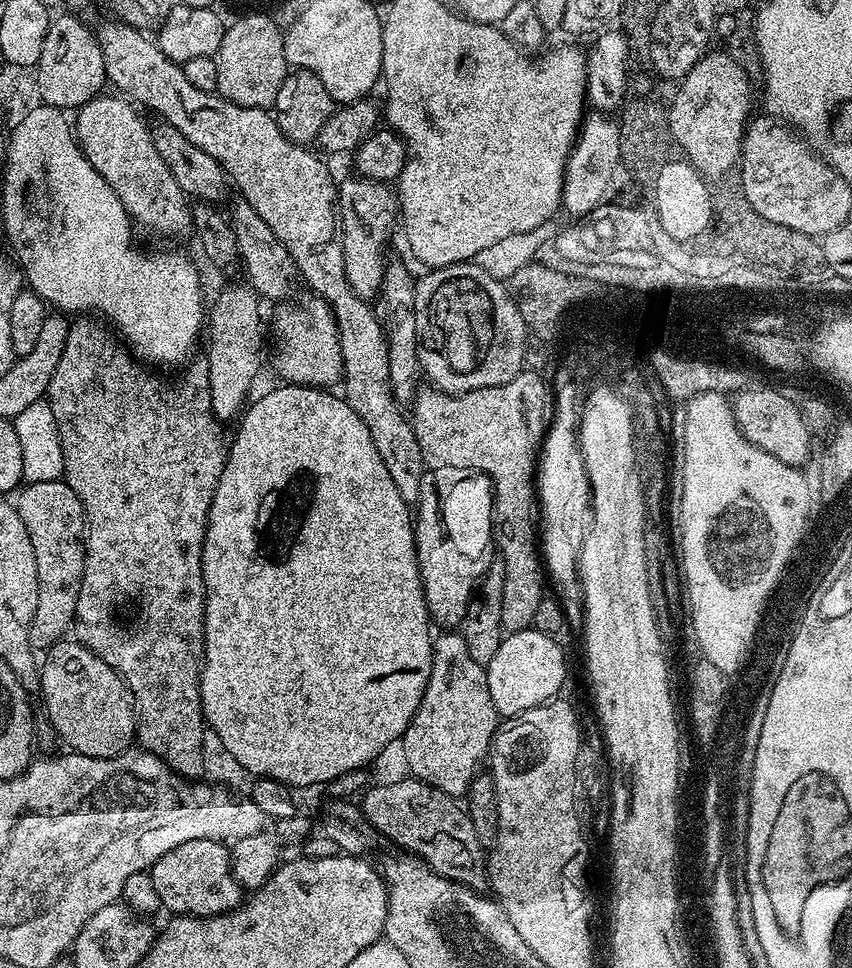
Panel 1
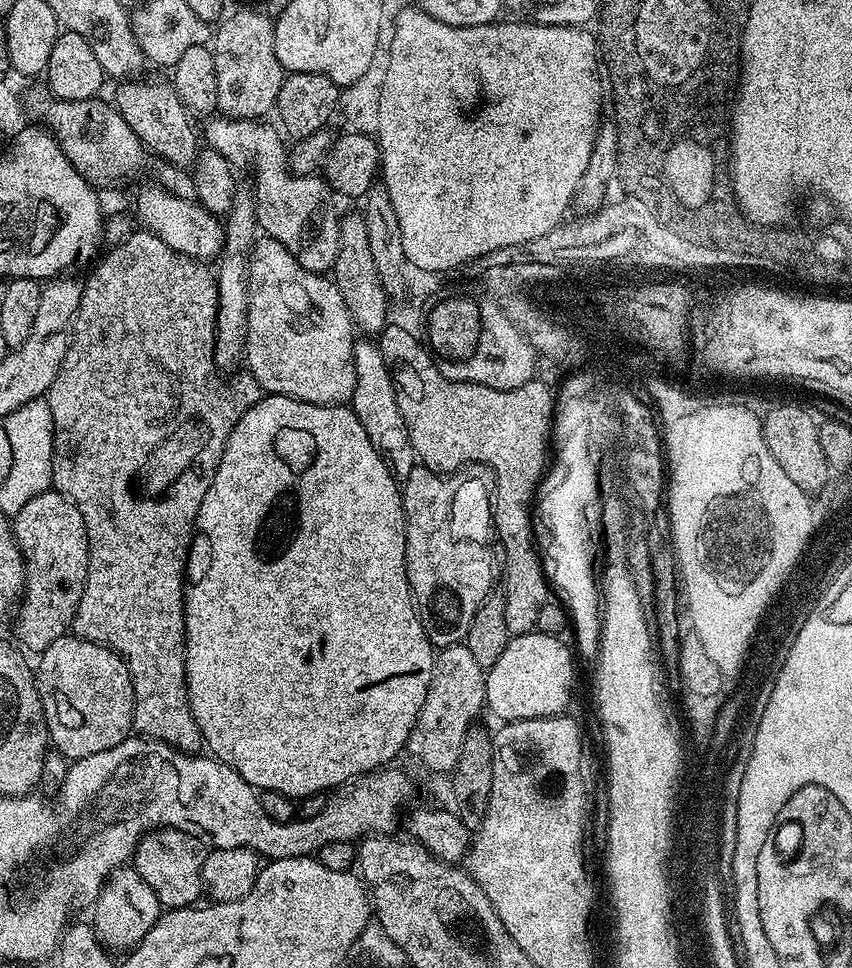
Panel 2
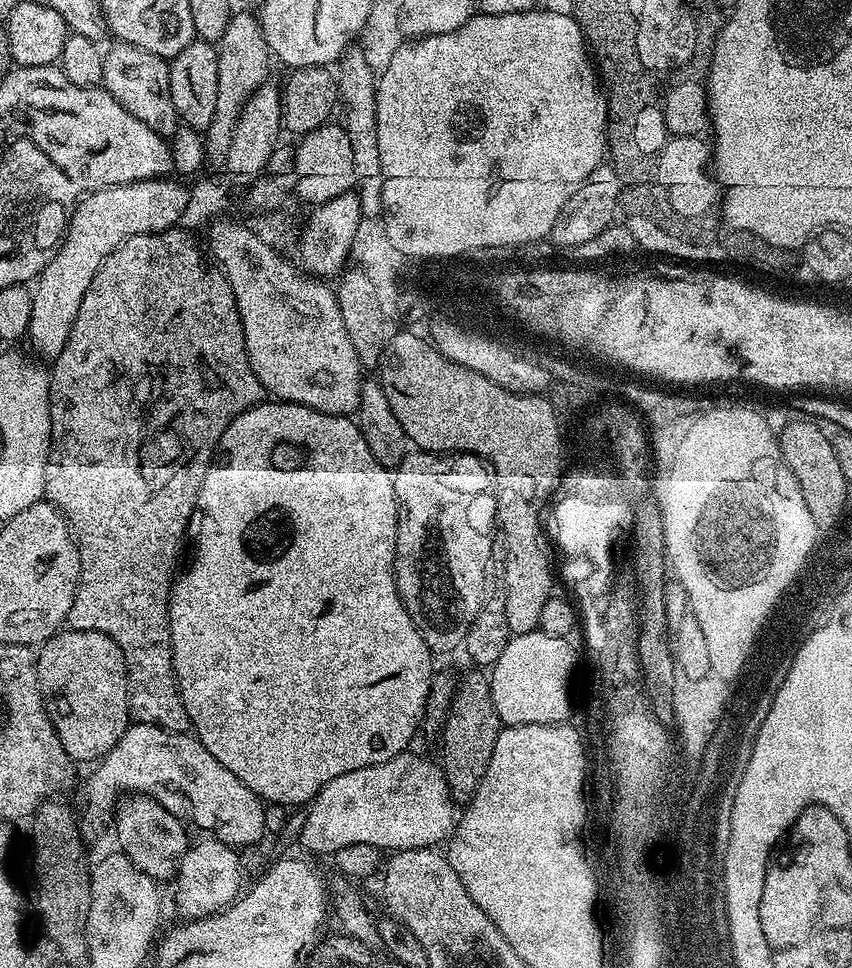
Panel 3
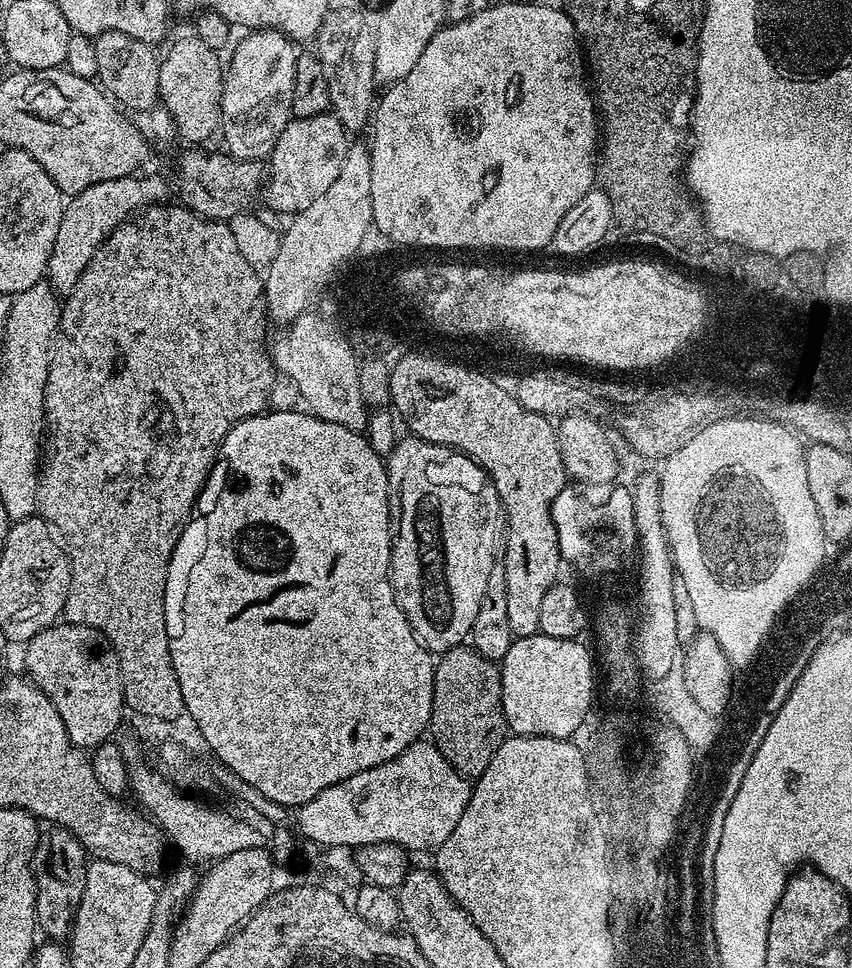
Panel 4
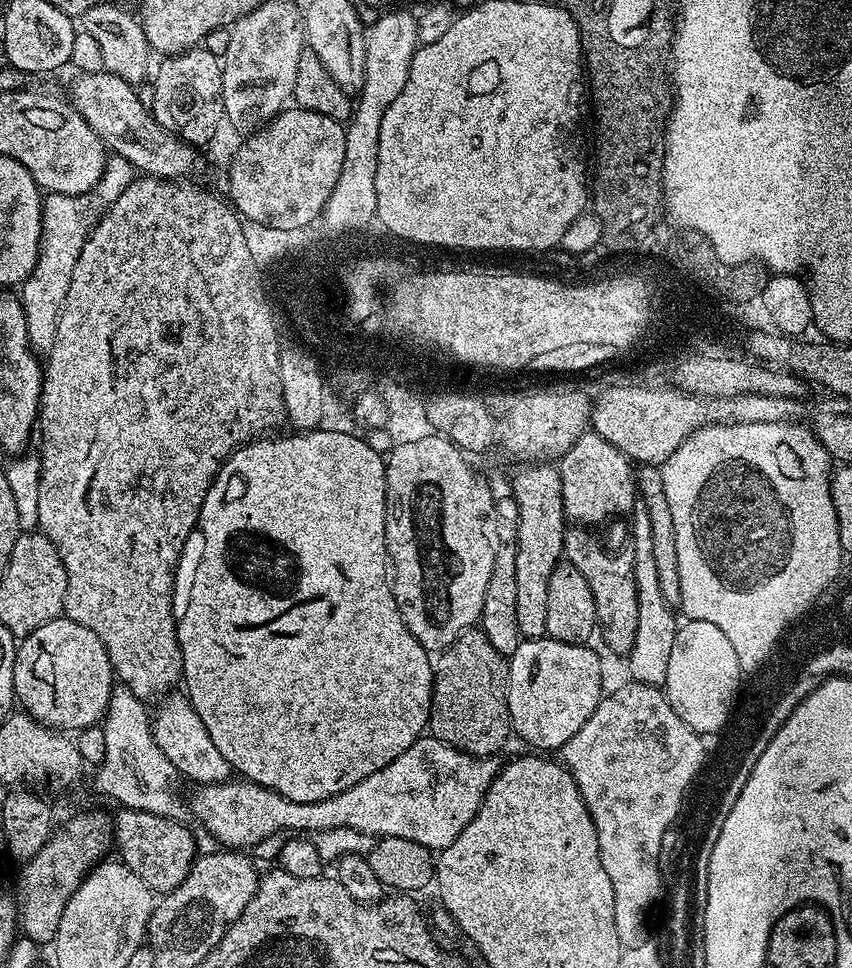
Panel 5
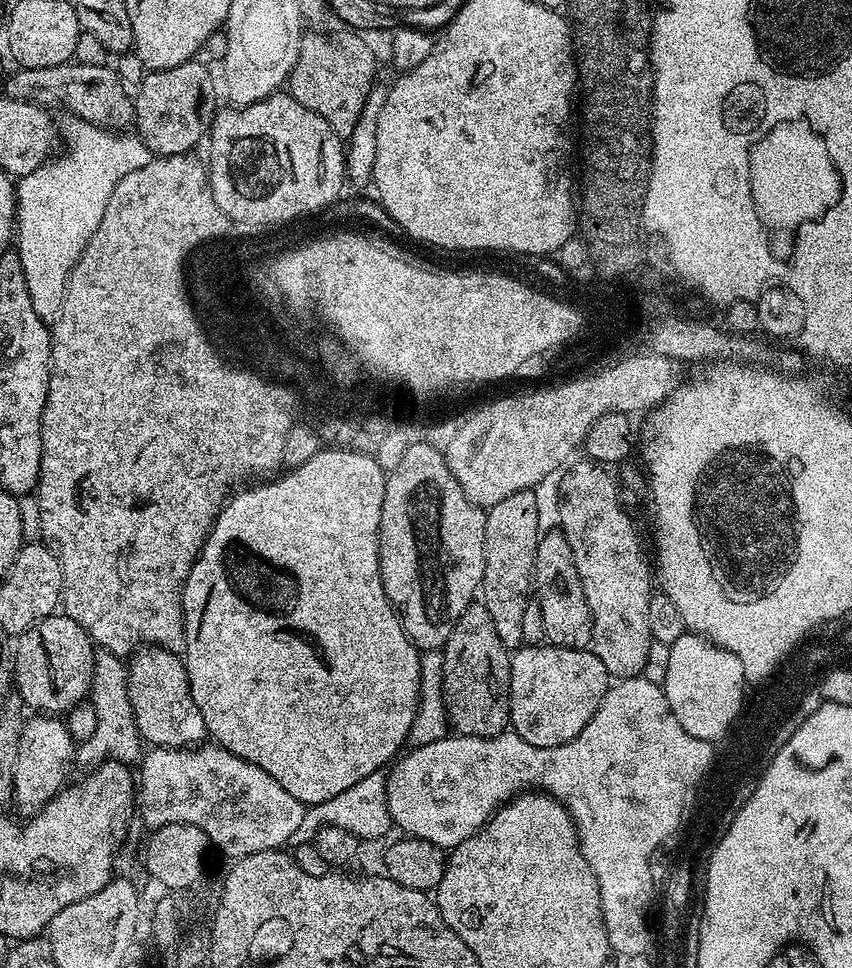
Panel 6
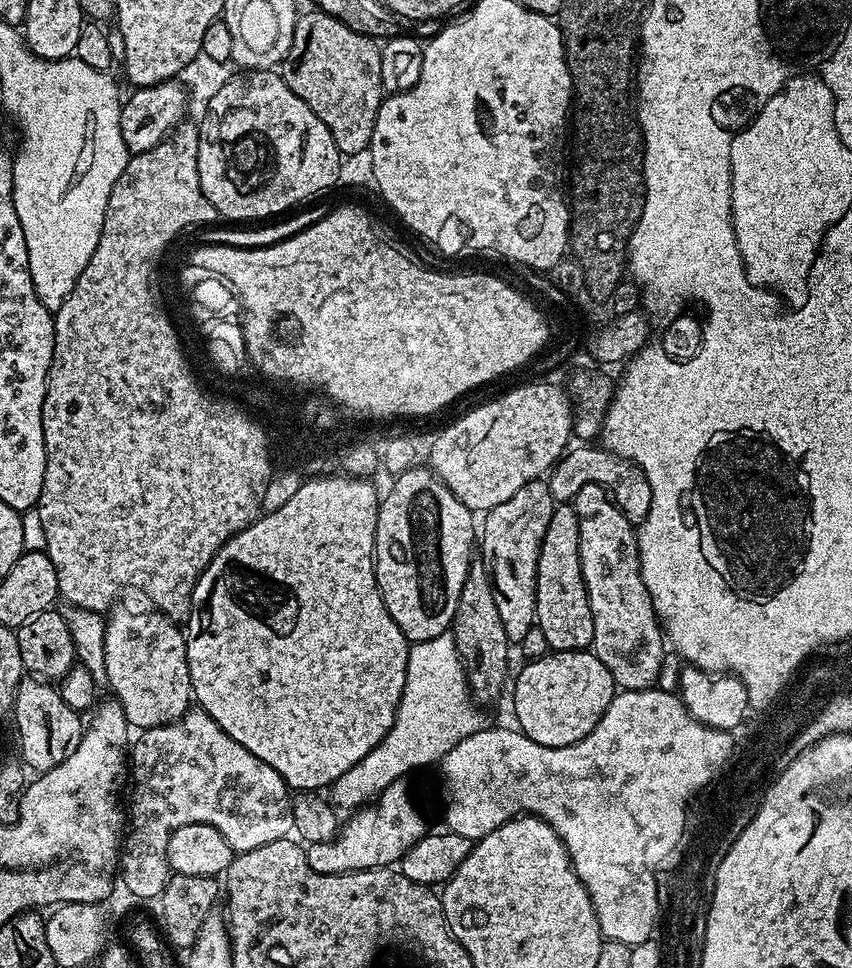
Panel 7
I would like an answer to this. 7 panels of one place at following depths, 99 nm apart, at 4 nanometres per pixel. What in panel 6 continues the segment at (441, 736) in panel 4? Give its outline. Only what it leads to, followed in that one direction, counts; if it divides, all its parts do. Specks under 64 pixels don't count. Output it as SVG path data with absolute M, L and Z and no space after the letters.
M474 602L462 610L458 622L454 622L454 630L450 630L450 638L442 649L444 658L444 709L448 712L448 723L453 733L462 736L497 736L509 727L508 695L510 694L510 670L512 657L510 650L498 638L498 630L494 630L494 618L490 618L490 610L482 602Z

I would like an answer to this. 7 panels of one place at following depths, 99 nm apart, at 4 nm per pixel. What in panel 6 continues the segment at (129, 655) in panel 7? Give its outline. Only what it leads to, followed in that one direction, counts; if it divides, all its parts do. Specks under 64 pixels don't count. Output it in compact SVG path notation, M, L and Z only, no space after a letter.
M148 646L137 651L128 664L128 697L134 710L136 729L147 745L191 747L207 737L205 719L193 700L188 672L177 653L159 646Z

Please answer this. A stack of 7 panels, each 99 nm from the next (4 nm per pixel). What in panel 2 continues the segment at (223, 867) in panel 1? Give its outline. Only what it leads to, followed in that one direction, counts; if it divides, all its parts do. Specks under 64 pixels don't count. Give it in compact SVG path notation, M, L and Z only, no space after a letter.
M153 828L147 832L136 844L136 850L131 856L130 864L136 873L146 880L147 885L160 900L165 909L169 908L187 908L195 905L200 896L200 891L205 891L204 882L204 858L205 849L200 849L201 841L189 832L183 832L177 828Z

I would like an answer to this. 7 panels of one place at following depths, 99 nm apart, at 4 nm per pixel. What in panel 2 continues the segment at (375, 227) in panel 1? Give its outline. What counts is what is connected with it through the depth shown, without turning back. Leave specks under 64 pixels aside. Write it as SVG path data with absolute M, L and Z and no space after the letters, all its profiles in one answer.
M359 211L343 213L340 222L340 249L336 255L334 269L334 286L342 294L346 308L359 331L362 329L365 335L374 336L384 328L389 319L390 296L374 266L374 254L370 254L370 238L366 234L366 222Z

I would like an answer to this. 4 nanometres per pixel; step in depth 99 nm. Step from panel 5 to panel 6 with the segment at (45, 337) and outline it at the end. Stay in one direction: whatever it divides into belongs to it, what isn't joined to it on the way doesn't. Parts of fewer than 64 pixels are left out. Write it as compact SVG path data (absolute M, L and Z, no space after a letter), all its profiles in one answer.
M68 118L64 128L62 124L62 144L68 147L68 153L49 159L40 168L19 177L16 184L14 248L26 274L34 314L38 314L44 324L51 326L58 322L70 274L94 230L98 230L114 186L118 186L130 170L138 170L154 159L139 136L124 135L128 134Z

